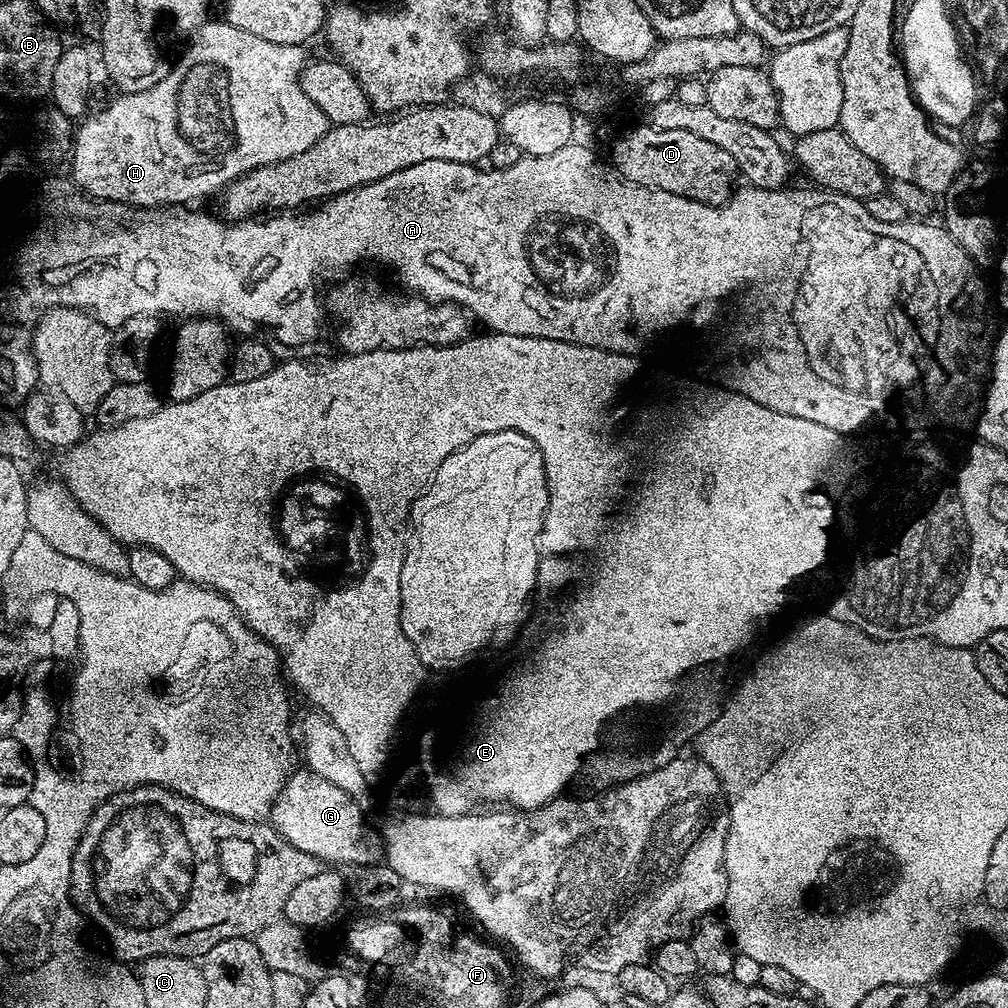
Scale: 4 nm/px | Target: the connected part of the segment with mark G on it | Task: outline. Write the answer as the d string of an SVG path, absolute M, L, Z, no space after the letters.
M296 770L280 787L278 798L272 804L270 823L281 838L290 842L290 846L294 846L302 854L318 858L325 865L352 864L348 866L363 866L377 863L382 856L381 837L377 833L375 836L368 829L364 816L365 813L352 801L350 794L345 794L343 790L338 790L338 786L326 782L326 778L318 778L318 774L307 770Z

